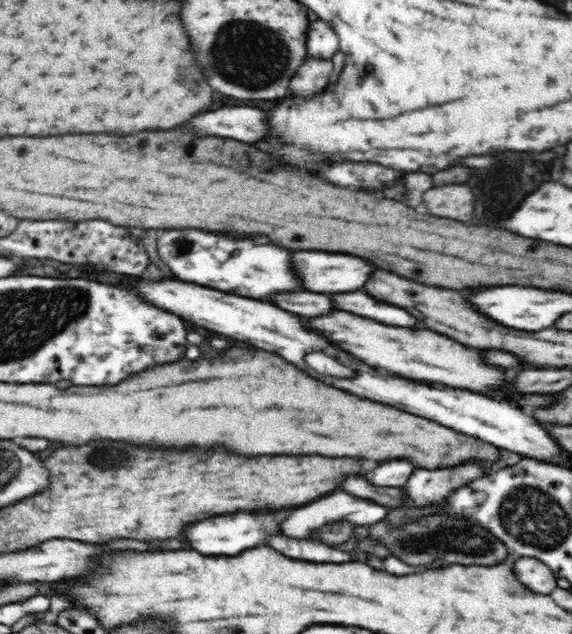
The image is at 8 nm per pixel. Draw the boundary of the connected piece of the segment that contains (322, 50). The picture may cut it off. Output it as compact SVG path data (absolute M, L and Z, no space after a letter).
M317 19L309 25L306 39L307 57L331 59L339 51L339 39L332 26Z

